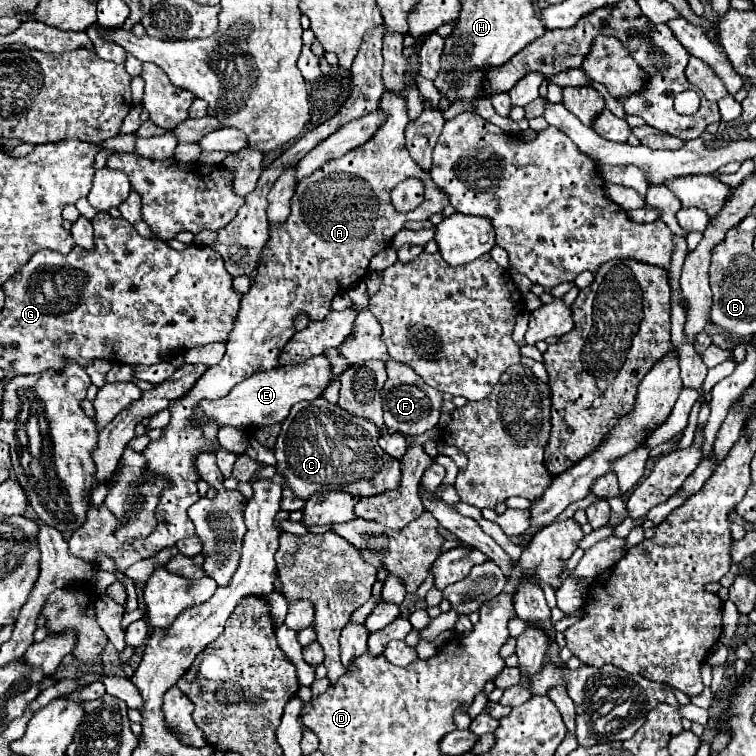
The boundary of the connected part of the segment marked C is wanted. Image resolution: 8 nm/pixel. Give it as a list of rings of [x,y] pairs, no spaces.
[[[324,396],[318,400],[304,400],[290,408],[290,414],[282,422],[280,436],[274,446],[276,470],[284,478],[286,486],[292,488],[294,496],[308,500],[316,492],[350,492],[354,496],[376,496],[380,492],[390,492],[400,486],[400,460],[390,458],[378,444],[380,428],[364,416],[346,416],[346,412],[328,402]]]

